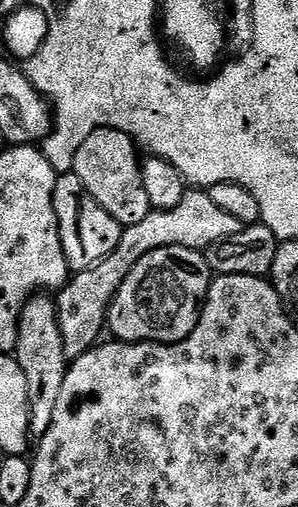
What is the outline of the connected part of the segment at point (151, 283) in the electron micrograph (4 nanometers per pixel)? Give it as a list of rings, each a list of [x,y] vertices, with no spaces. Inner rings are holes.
[[[183,246],[151,250],[151,254],[143,257],[127,274],[110,304],[108,335],[126,344],[178,344],[195,330],[210,283],[211,273],[204,251]]]

